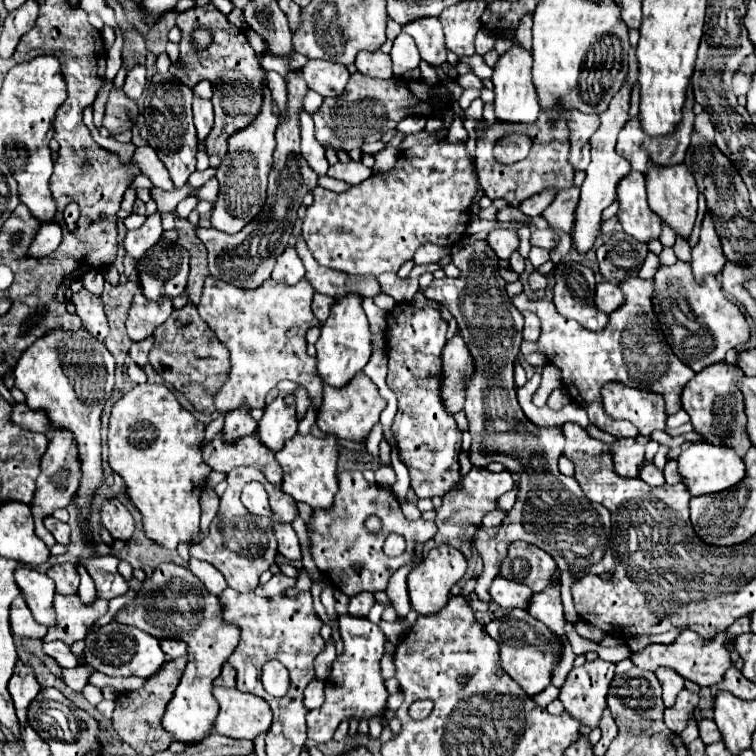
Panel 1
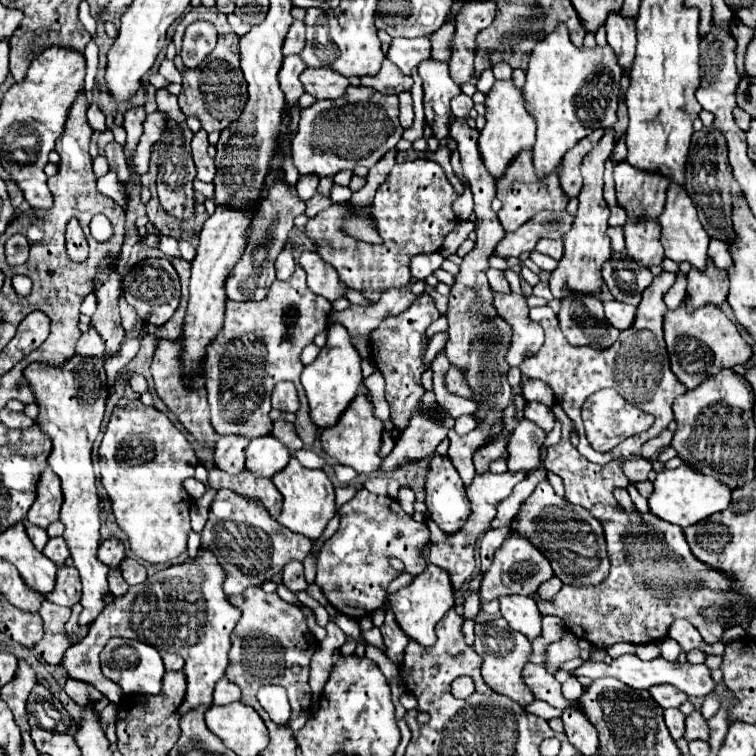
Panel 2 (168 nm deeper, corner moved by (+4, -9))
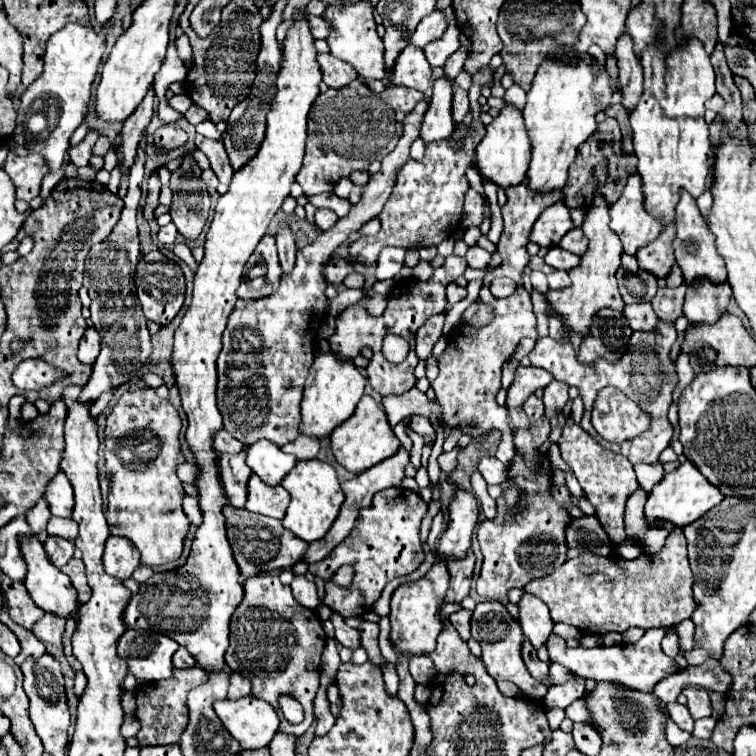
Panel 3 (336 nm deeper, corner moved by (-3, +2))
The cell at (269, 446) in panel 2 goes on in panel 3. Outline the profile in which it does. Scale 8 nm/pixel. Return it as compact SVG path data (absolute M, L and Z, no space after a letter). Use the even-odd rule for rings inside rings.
M258 440L256 444L248 446L246 464L266 484L280 484L282 478L294 468L296 456L284 454L280 446L270 440Z

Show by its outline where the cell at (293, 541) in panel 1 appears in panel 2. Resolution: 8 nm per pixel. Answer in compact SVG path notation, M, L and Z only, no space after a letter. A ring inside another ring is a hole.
M291 561L285 565L283 569L283 585L291 591L291 593L299 593L299 591L307 591L307 583L303 577L303 565L297 561Z

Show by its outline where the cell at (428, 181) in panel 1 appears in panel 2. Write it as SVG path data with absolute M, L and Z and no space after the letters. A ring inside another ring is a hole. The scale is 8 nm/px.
M415 159L397 163L387 181L377 189L373 201L373 217L383 239L381 245L353 241L341 231L347 205L331 205L307 223L307 237L317 243L317 253L331 263L341 281L357 291L365 289L391 289L409 283L409 263L417 253L435 253L441 249L443 239L457 225L451 209L457 199L451 183L441 165L431 159Z

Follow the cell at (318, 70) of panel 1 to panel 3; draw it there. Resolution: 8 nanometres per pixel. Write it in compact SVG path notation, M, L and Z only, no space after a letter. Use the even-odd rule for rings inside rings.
M318 54L318 64L320 64L320 70L322 70L324 82L334 90L344 88L352 80L358 78L358 72L352 68L352 64L338 60L332 54Z

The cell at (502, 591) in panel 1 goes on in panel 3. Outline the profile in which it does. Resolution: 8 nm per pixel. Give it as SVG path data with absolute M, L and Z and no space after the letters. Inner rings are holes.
M524 592L518 602L518 610L520 610L520 626L526 638L532 642L534 648L540 648L548 640L554 626L552 618L548 616L548 606L540 598Z

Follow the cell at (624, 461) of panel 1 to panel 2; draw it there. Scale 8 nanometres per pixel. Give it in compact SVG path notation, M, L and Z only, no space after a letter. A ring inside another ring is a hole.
M615 489L613 495L615 495L617 503L619 503L625 511L635 511L635 505L633 505L633 501L631 501L631 497L629 497L629 493L627 493L625 489Z

